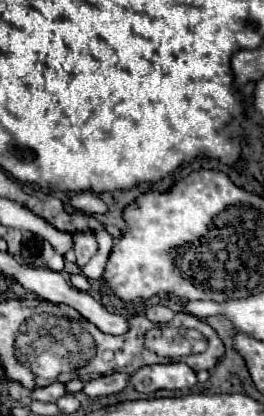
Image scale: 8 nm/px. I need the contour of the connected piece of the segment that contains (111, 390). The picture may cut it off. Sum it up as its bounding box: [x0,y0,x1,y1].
[82,374,128,398]

